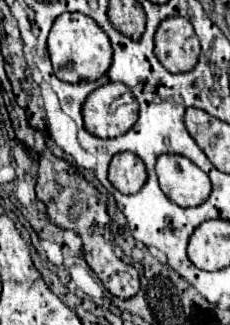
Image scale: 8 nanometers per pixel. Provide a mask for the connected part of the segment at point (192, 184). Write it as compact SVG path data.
M162 154L156 162L162 192L178 206L200 206L208 200L212 186L206 172L180 154Z

